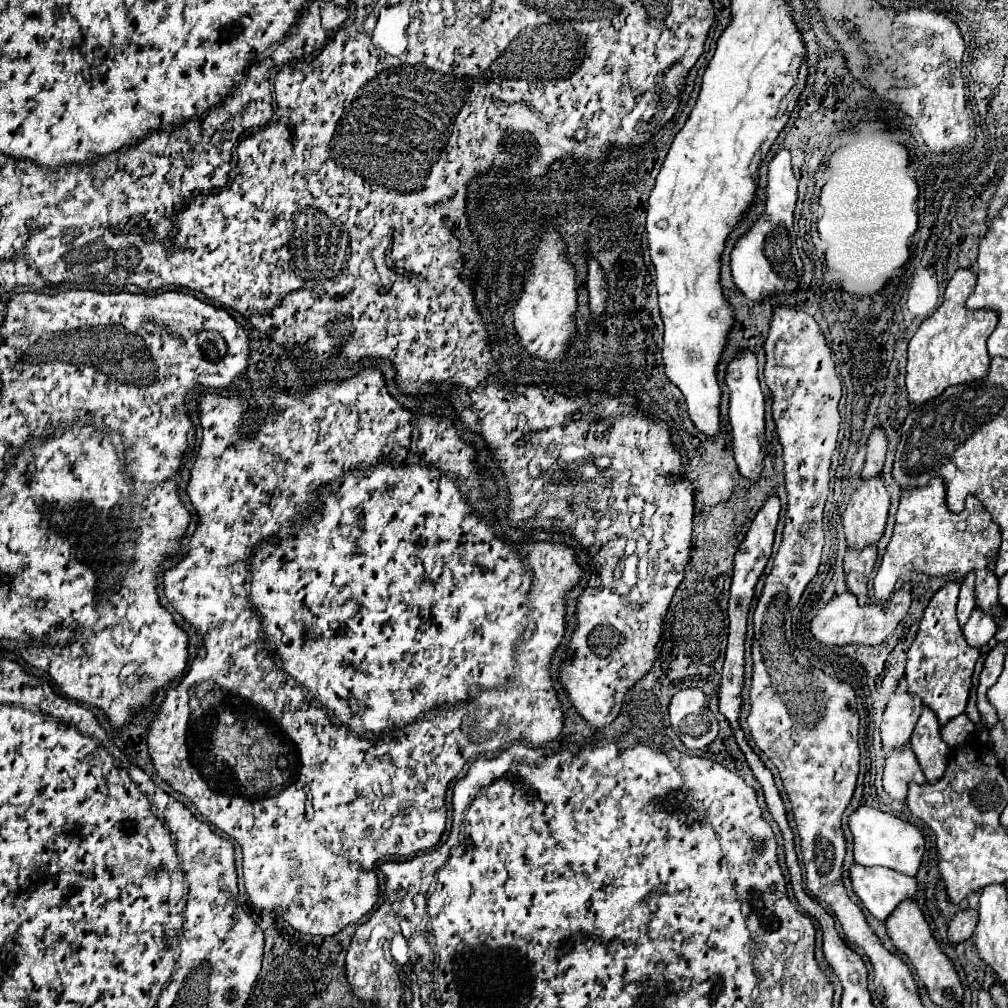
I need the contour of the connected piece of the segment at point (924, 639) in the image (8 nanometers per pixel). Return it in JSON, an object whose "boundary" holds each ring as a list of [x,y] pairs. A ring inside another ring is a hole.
{"boundary":[[[946,583],[928,603],[924,617],[920,621],[918,635],[908,649],[906,659],[906,683],[908,693],[922,699],[922,705],[926,705],[934,715],[938,717],[940,729],[960,713],[964,713],[970,687],[972,687],[972,675],[974,665],[980,657],[980,649],[968,647],[962,629],[958,627],[956,619],[956,603],[958,603],[958,589],[960,583]]]}

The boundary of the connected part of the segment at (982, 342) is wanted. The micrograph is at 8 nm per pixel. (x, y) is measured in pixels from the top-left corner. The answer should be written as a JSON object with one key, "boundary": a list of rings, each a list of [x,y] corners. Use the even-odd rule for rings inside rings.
{"boundary":[[[958,269],[950,279],[942,305],[918,327],[908,343],[908,373],[906,389],[910,405],[922,405],[946,391],[950,385],[970,383],[982,379],[988,371],[990,357],[986,351],[986,339],[996,329],[998,317],[994,311],[968,311],[966,299],[976,287],[976,275],[970,269]]]}

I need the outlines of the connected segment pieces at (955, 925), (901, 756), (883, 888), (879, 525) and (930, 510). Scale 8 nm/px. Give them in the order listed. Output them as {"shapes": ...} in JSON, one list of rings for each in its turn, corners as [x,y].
{"shapes":[[[[972,909],[960,911],[948,925],[948,943],[958,945],[958,943],[968,941],[976,929],[976,923],[978,923],[976,911],[972,911]]],[[[904,747],[904,751],[894,749],[890,753],[890,757],[886,759],[884,765],[884,791],[896,799],[896,801],[904,801],[906,793],[908,793],[908,783],[914,781],[918,785],[924,785],[924,773],[916,761],[916,755],[910,747]]],[[[854,863],[850,867],[850,881],[864,907],[880,921],[884,921],[902,899],[916,895],[916,879],[890,871],[888,867],[862,867]]],[[[880,477],[862,481],[842,517],[848,547],[864,549],[868,545],[876,545],[884,535],[888,509],[890,497],[884,481]]],[[[940,477],[932,479],[926,487],[918,487],[916,491],[902,491],[896,527],[874,577],[874,597],[880,603],[888,601],[908,571],[920,571],[930,577],[944,577],[948,573],[966,575],[974,571],[976,607],[988,615],[994,615],[996,609],[1004,609],[998,599],[998,577],[988,571],[988,565],[996,559],[1000,547],[998,525],[976,497],[968,497],[966,509],[956,515],[948,511],[944,495],[946,489]]]]}

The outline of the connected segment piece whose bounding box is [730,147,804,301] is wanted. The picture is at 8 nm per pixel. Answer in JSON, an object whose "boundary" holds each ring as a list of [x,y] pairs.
{"boundary":[[[780,147],[768,165],[768,185],[764,213],[754,221],[748,233],[744,233],[732,249],[732,277],[736,287],[752,301],[760,301],[776,293],[792,293],[802,277],[802,259],[796,251],[796,235],[792,229],[792,213],[796,205],[798,181],[792,173],[790,151]]]}

